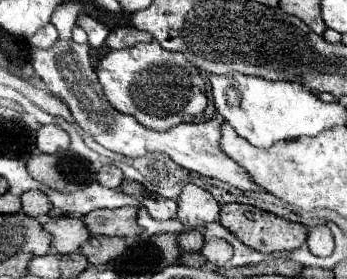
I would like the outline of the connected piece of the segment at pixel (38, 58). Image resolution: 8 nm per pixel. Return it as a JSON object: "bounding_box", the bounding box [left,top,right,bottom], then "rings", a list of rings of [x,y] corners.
{"bounding_box":[25,40,261,190],"rings":[[[57,40],[47,50],[31,48],[25,58],[33,64],[39,78],[47,84],[47,92],[59,96],[69,106],[77,124],[89,136],[93,136],[101,146],[105,146],[113,152],[119,152],[123,156],[129,156],[129,158],[137,158],[137,156],[143,156],[147,152],[165,152],[179,166],[183,166],[191,172],[199,172],[201,176],[223,180],[223,182],[227,182],[239,190],[261,190],[247,176],[247,172],[241,166],[237,166],[227,154],[221,152],[221,148],[219,148],[219,138],[221,138],[219,124],[223,120],[213,118],[213,120],[203,122],[203,124],[177,124],[165,132],[151,130],[151,128],[139,124],[135,118],[117,112],[107,102],[107,98],[101,90],[101,84],[97,80],[97,74],[91,66],[91,60],[89,60],[89,46],[77,44],[73,40]]]}

